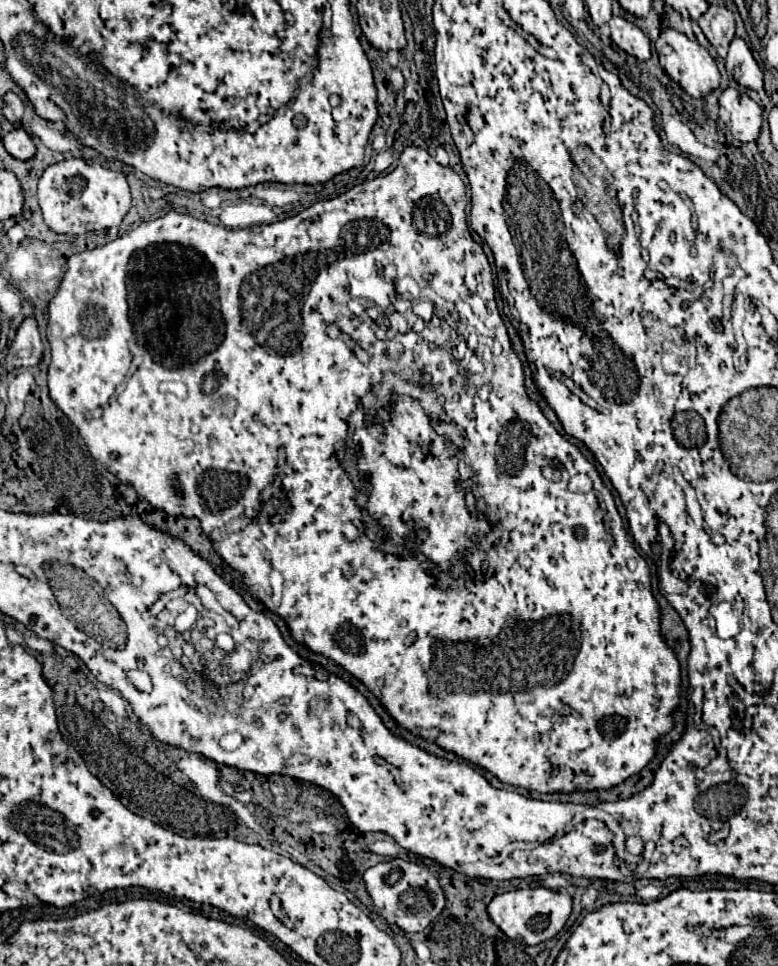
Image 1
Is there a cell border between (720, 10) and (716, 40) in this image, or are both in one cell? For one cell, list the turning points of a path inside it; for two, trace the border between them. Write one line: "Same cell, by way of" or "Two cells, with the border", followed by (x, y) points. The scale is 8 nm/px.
Same cell, by way of (717, 25)

